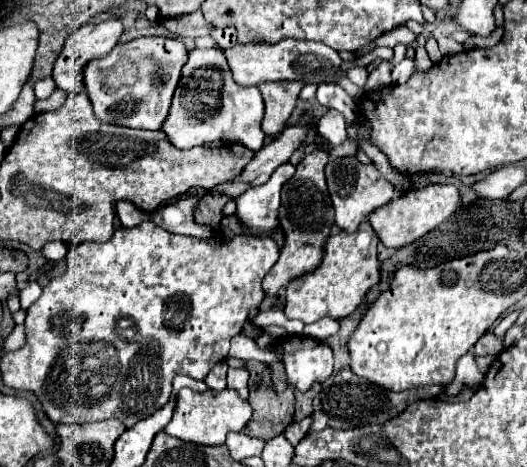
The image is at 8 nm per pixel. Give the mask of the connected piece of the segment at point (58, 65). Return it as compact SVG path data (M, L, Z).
M109 19L109 21L101 21L101 23L87 23L83 27L79 27L65 43L65 49L61 51L61 55L55 61L55 69L53 69L53 81L57 83L59 89L63 89L67 95L77 95L83 91L85 83L83 83L83 69L89 61L93 59L103 59L111 53L111 49L117 45L119 37L123 33L123 23L119 19Z

